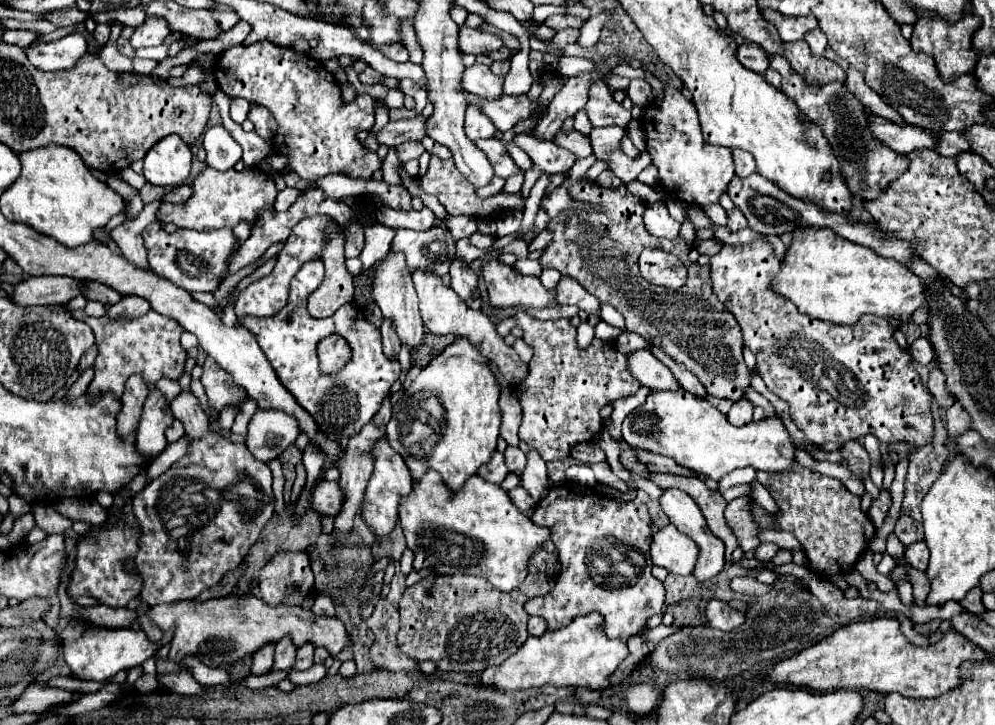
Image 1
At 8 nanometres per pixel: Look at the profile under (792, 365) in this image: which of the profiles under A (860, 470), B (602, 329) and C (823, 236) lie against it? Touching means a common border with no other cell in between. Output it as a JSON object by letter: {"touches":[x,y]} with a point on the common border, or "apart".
{"A":{"touches":[851,440]},"B":"apart","C":{"touches":[812,315]}}

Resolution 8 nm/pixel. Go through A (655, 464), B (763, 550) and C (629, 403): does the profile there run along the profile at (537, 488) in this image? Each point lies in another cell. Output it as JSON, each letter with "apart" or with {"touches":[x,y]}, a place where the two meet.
{"A":"apart","B":"apart","C":"apart"}

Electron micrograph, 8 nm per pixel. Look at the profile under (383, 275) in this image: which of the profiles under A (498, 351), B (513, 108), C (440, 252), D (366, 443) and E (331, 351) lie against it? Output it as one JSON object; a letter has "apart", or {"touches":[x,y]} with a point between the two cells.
{"A":{"touches":[417,303]},"B":"apart","C":{"touches":[405,258]},"D":"apart","E":"apart"}

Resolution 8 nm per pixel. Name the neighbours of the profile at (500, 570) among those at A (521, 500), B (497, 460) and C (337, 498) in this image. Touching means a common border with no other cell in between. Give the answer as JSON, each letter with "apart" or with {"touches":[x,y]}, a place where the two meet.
{"A":{"touches":[517,506]},"B":{"touches":[487,480]},"C":"apart"}

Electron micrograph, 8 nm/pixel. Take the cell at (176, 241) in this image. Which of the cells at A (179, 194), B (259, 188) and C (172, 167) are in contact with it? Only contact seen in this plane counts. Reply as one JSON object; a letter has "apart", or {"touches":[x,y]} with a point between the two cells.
{"A":"apart","B":{"touches":[206,229]},"C":"apart"}

